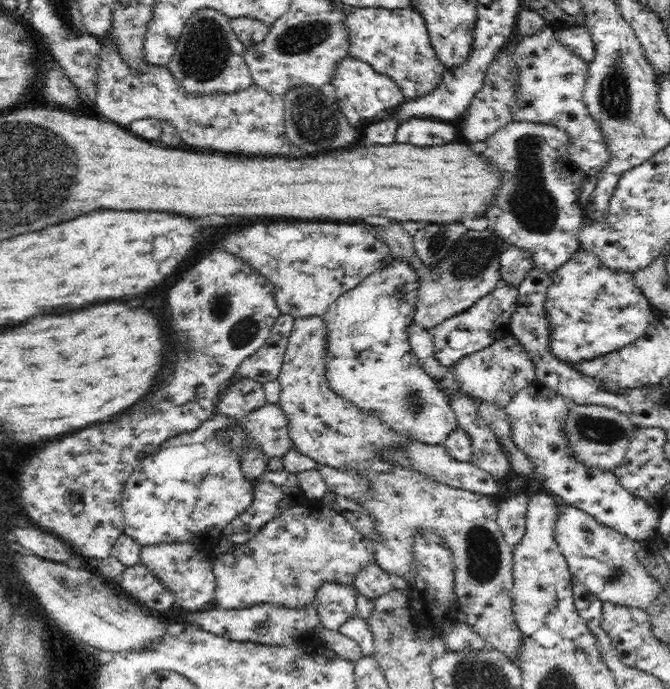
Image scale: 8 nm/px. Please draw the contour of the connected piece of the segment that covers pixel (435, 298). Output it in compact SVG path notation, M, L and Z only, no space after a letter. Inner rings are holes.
M398 222L375 227L377 235L390 247L394 259L408 262L418 275L418 300L413 320L426 330L431 330L448 318L452 318L476 304L486 294L490 294L501 280L500 255L506 250L504 241L487 228L482 231L467 230L457 241L455 249L446 254L442 263L434 269L426 267L418 259L413 237L408 235Z

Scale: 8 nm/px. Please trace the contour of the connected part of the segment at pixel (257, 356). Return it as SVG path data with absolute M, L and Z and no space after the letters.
M281 313L276 318L276 322L272 325L270 336L262 348L246 358L244 362L241 362L236 372L234 372L234 376L226 382L226 386L222 386L222 390L214 398L215 407L219 402L219 396L234 381L241 378L251 378L265 383L278 378L288 344L288 336L290 336L290 332L294 328L294 320L295 318L292 315L284 313Z

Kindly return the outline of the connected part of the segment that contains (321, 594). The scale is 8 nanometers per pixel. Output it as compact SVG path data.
M324 582L317 591L316 608L321 627L327 630L339 629L356 614L356 591L354 586Z

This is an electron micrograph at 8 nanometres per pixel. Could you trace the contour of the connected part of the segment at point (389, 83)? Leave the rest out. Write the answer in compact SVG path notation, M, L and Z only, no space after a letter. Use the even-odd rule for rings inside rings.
M350 55L338 62L330 83L335 86L337 98L354 106L360 117L365 120L375 121L378 112L387 111L392 113L406 101L406 98L402 95L402 89L390 76L379 73L366 61Z

